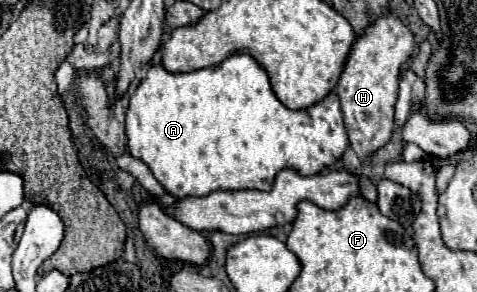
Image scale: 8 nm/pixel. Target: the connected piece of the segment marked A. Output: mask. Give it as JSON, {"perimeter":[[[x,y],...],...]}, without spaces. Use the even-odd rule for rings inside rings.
{"perimeter":[[[247,53],[191,73],[169,73],[161,63],[153,63],[127,109],[131,155],[147,163],[175,199],[227,189],[269,191],[281,169],[315,175],[335,163],[347,145],[337,93],[309,109],[291,111],[277,101],[267,71]]]}

